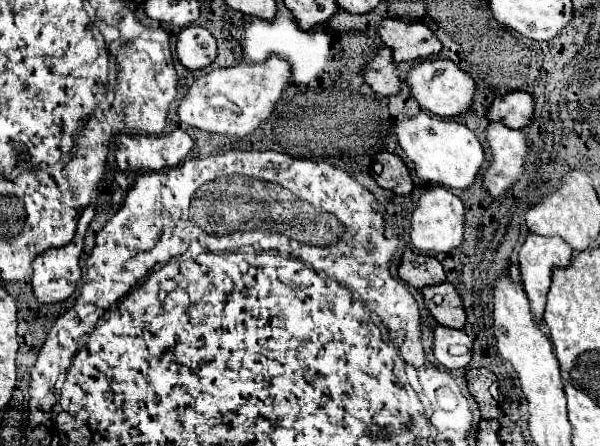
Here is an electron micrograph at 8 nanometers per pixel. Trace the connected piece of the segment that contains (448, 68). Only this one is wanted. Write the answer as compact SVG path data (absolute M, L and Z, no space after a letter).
M423 60L419 64L415 64L407 76L405 82L409 86L409 94L415 102L419 102L421 108L429 110L435 116L443 116L443 118L451 118L461 114L463 110L469 110L471 102L473 102L473 78L465 72L461 72L451 60Z

